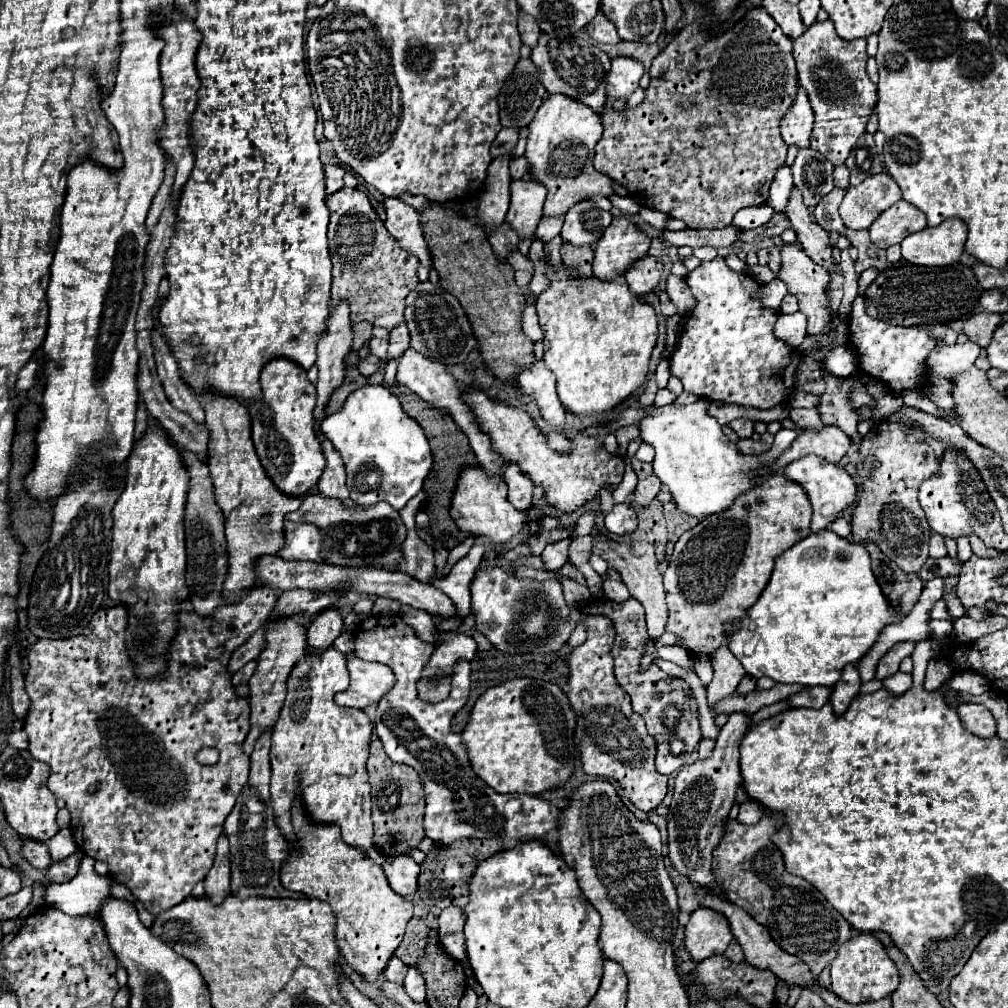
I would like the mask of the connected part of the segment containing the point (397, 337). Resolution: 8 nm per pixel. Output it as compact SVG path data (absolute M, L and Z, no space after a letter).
M399 325L389 333L387 359L399 359L409 349L409 331L407 325Z

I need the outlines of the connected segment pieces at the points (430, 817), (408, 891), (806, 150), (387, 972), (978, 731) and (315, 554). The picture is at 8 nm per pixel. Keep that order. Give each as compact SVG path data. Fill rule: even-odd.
M401 615L391 617L367 617L361 621L355 633L353 655L363 661L377 661L391 667L395 673L395 687L387 693L385 701L379 703L375 715L375 731L395 763L411 765L425 787L425 835L435 843L451 843L463 837L487 837L503 841L513 847L519 837L539 839L557 827L559 809L551 803L533 795L499 795L487 787L471 769L467 753L463 753L461 737L451 733L453 715L467 703L469 697L469 663L459 659L451 671L451 693L439 703L421 701L417 693L417 681L421 679L423 667L429 663L435 645L425 643L415 635L415 629L403 623ZM507 803L519 803L511 815L505 815Z
M399 855L393 861L383 863L383 871L391 889L399 895L413 895L419 875L419 865L411 859L411 855Z
M801 147L795 163L791 165L793 183L803 193L803 203L815 207L823 195L831 193L833 183L833 165L819 151L811 147Z
M391 957L387 967L383 969L383 977L389 981L395 981L395 983L403 983L405 973L407 973L407 967L397 957Z
M969 703L969 705L963 705L963 709L957 709L957 713L959 713L959 719L963 721L963 725L971 733L975 733L979 737L995 737L995 719L987 707Z
M283 521L283 537L285 543L279 549L279 557L295 559L295 561L323 561L319 557L321 549L321 533L311 523L293 523Z

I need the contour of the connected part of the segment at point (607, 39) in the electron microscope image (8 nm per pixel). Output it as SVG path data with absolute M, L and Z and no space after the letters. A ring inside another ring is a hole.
M597 13L597 17L587 25L587 33L591 39L607 45L617 45L621 41L615 25L603 13Z

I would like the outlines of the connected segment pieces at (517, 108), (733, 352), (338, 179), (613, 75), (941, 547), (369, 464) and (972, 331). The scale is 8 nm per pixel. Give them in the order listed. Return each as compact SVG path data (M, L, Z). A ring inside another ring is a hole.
M521 59L505 81L499 95L499 117L503 127L525 127L531 123L537 107L545 95L543 85L539 83L537 69L533 61ZM527 105L527 109L525 109Z
M715 257L713 261L703 261L697 269L689 271L685 277L693 295L697 297L697 307L693 313L683 317L683 335L677 349L673 351L669 363L671 373L681 379L687 393L695 393L703 399L749 405L757 409L771 409L773 405L785 403L793 391L793 373L799 365L799 353L795 347L789 347L773 335L773 325L779 317L777 311L765 309L753 293L759 289L759 283L749 273L735 273L727 267L725 257Z
M327 165L325 167L327 195L331 195L331 193L335 193L337 189L343 187L343 175L345 175L345 169L343 167L337 167L337 165Z
M615 57L607 79L609 101L617 101L617 99L627 101L633 95L633 91L639 87L639 79L643 73L645 71L639 61L629 57Z
M937 533L931 537L929 555L931 555L931 557L943 557L943 555L947 555L947 549L945 549L945 539L943 539L941 535L937 535Z
M365 385L353 391L341 411L325 417L321 431L341 453L351 499L359 505L387 501L397 511L403 509L423 489L433 467L431 447L421 425L401 409L399 399L383 385Z
M977 313L973 315L965 327L963 327L963 333L975 341L979 347L987 347L995 329L1001 325L1001 315L995 315L995 313Z

